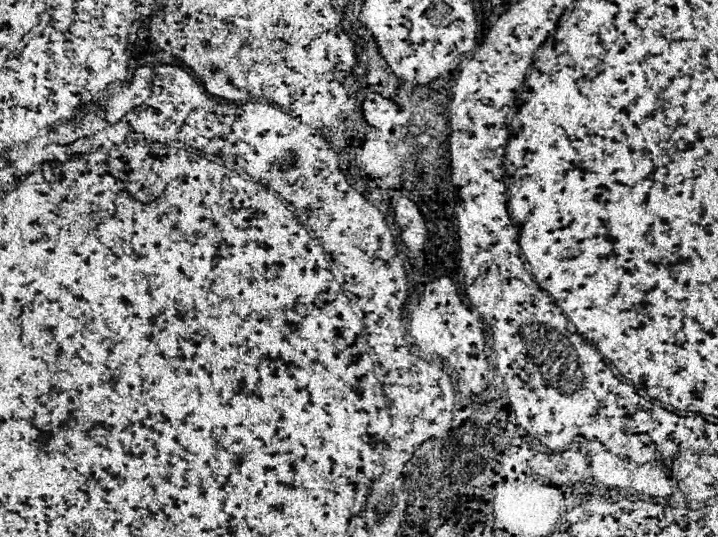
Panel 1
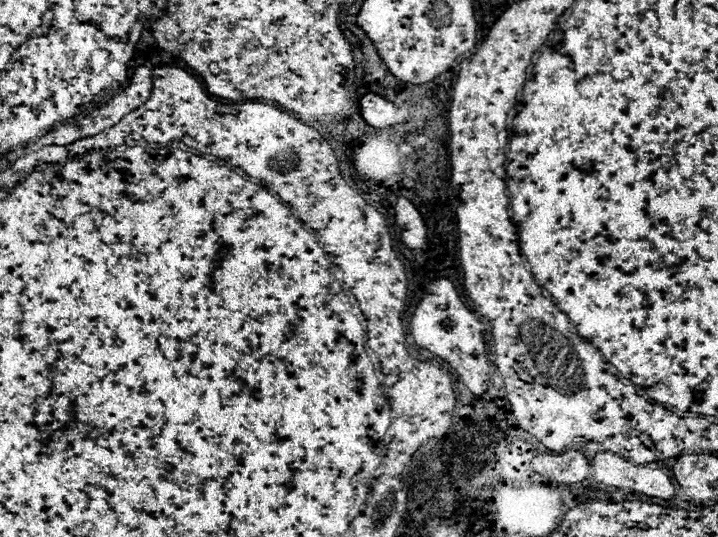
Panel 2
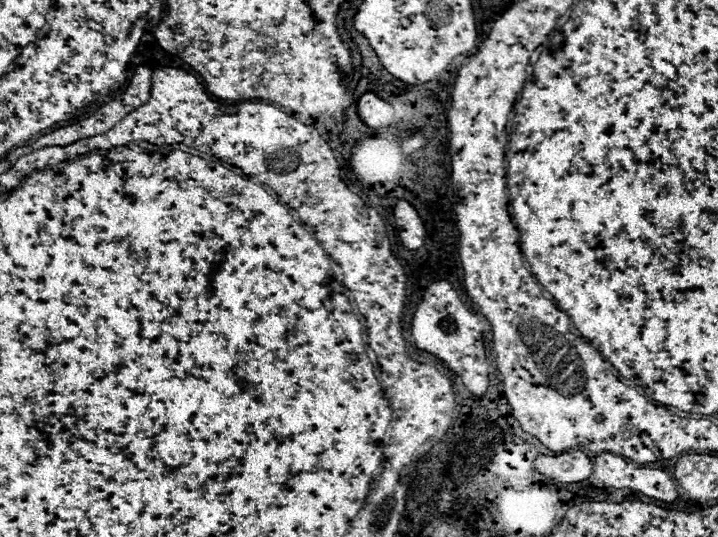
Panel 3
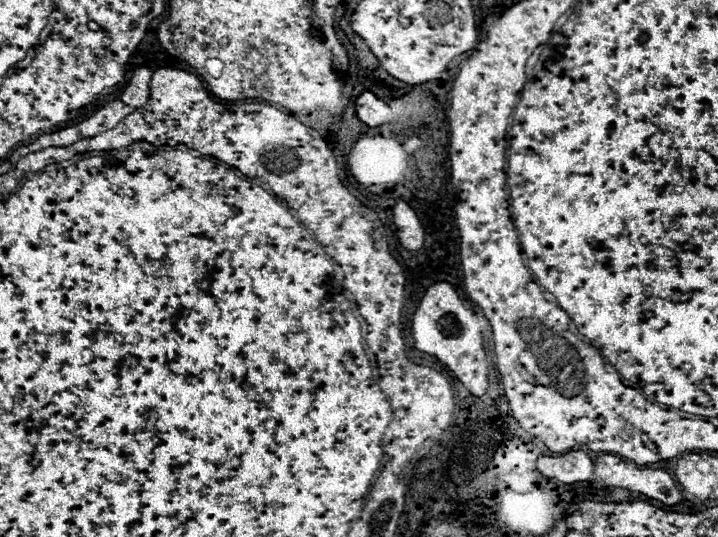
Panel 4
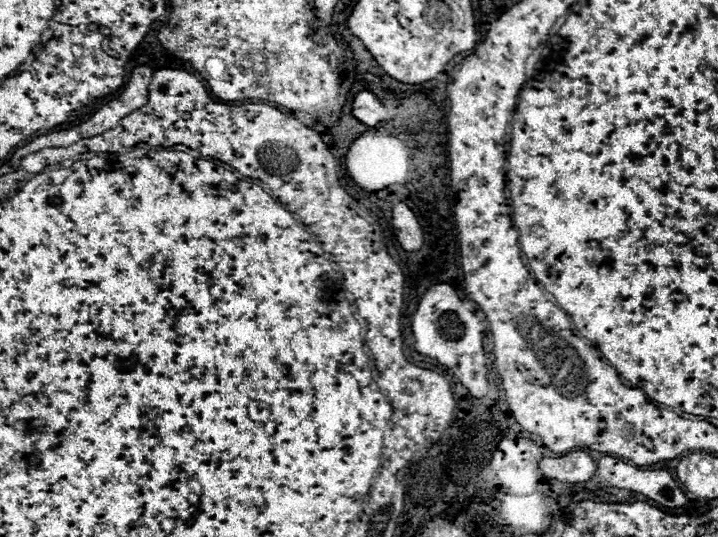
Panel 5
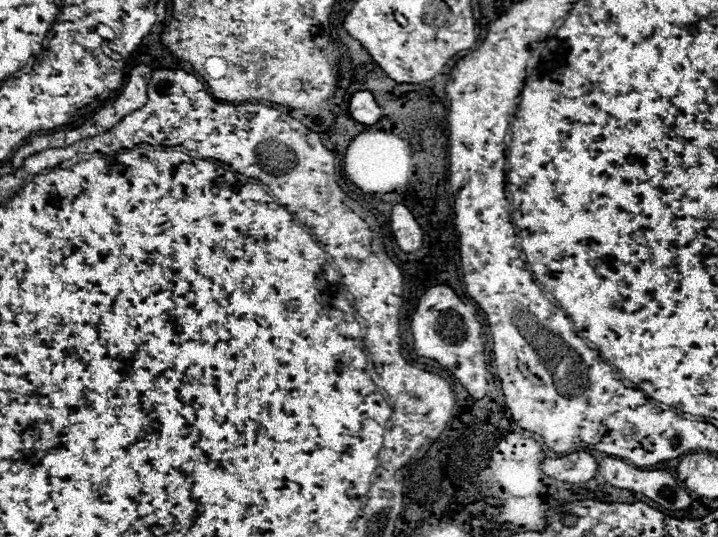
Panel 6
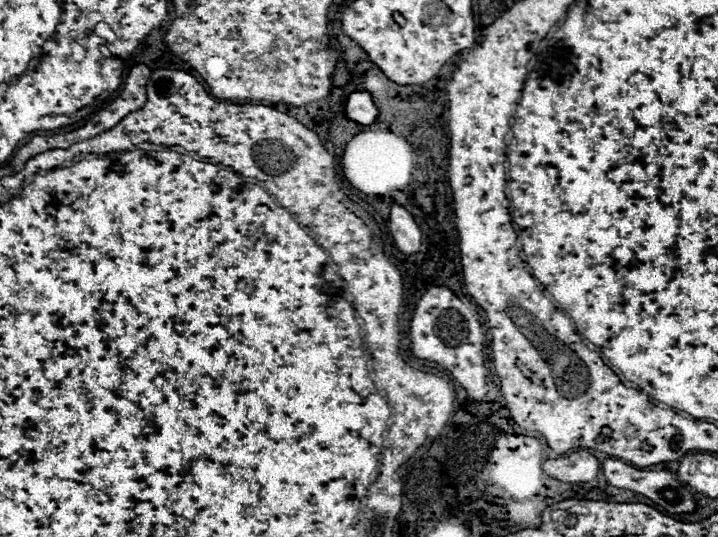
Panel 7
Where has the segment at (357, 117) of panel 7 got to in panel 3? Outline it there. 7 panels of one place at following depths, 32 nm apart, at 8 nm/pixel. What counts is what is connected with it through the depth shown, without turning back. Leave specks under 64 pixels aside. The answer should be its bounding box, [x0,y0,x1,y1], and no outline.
[358,92,394,126]

